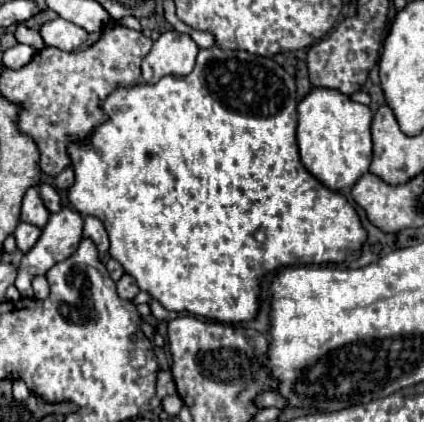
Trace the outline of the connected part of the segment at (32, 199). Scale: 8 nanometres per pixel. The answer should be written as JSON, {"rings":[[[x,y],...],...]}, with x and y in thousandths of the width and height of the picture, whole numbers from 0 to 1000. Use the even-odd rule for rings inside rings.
{"rings":[[[66,448],[52,476],[52,524],[57,528],[75,528],[85,538],[104,538],[118,519],[118,500],[104,491],[90,448]]]}

